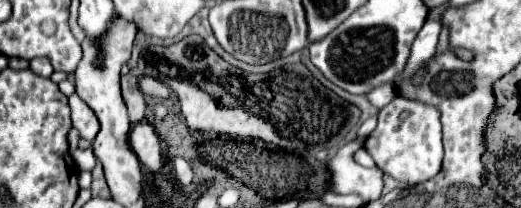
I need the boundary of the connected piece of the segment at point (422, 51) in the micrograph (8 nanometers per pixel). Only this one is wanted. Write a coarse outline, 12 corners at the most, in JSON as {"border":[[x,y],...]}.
{"border":[[428,19],[414,39],[408,67],[400,79],[412,75],[436,53],[442,25]]}

